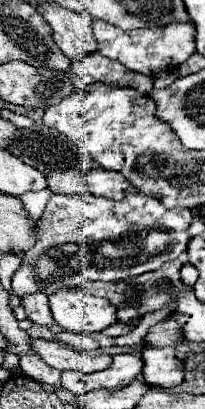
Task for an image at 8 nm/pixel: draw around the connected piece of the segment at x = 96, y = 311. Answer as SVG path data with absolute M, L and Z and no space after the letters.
M64 288L54 294L50 294L50 310L54 314L54 320L58 326L70 332L82 332L82 334L96 334L104 328L116 324L116 306L106 302L106 298L96 298L88 294L84 288Z

